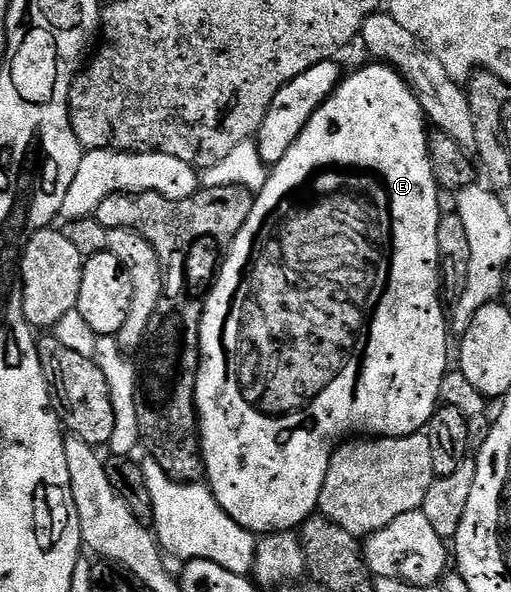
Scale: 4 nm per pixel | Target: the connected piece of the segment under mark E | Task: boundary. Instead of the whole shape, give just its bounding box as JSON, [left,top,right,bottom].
[195,64,449,536]

